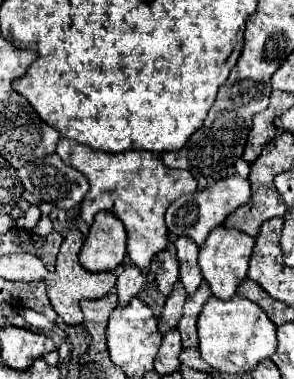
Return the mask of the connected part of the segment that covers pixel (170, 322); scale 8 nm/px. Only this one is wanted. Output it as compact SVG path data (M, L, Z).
M176 281L176 287L172 289L172 295L166 299L166 305L164 305L164 311L160 315L160 321L158 321L158 327L162 327L164 331L168 329L174 329L182 317L182 305L186 301L186 291L184 291L184 285L180 281Z

